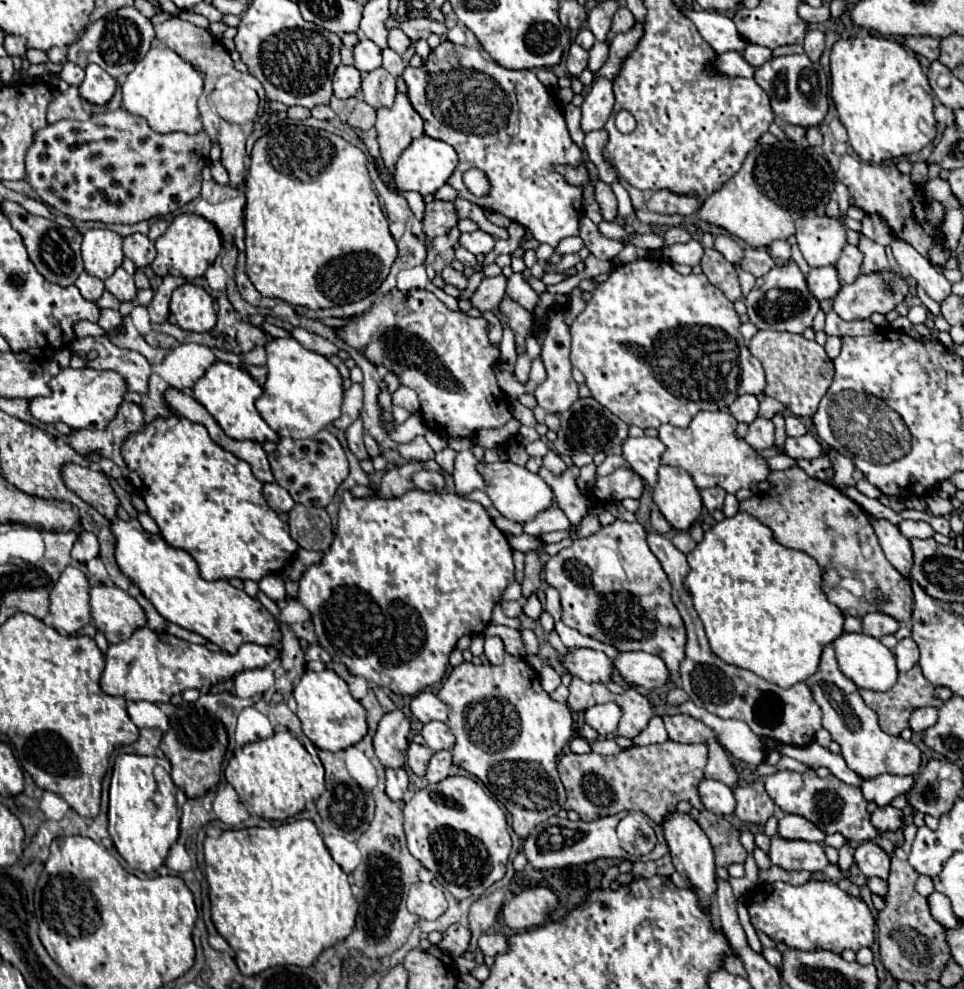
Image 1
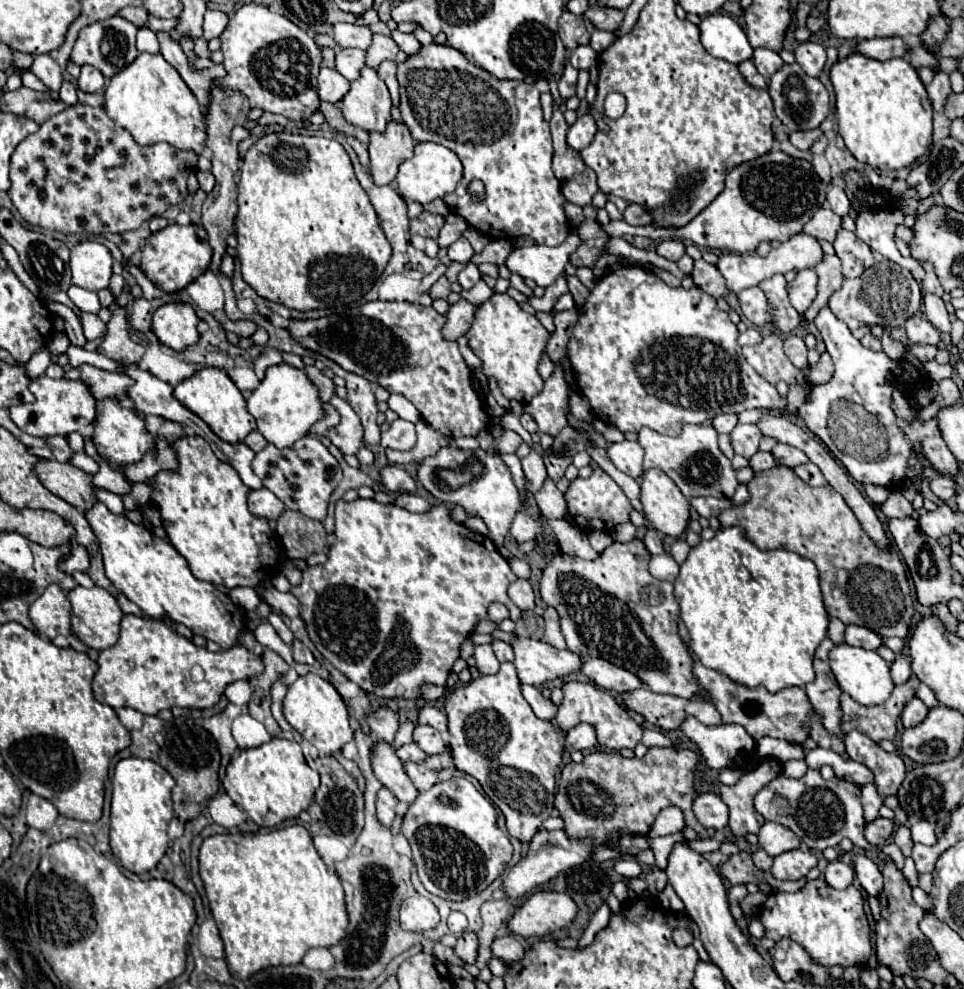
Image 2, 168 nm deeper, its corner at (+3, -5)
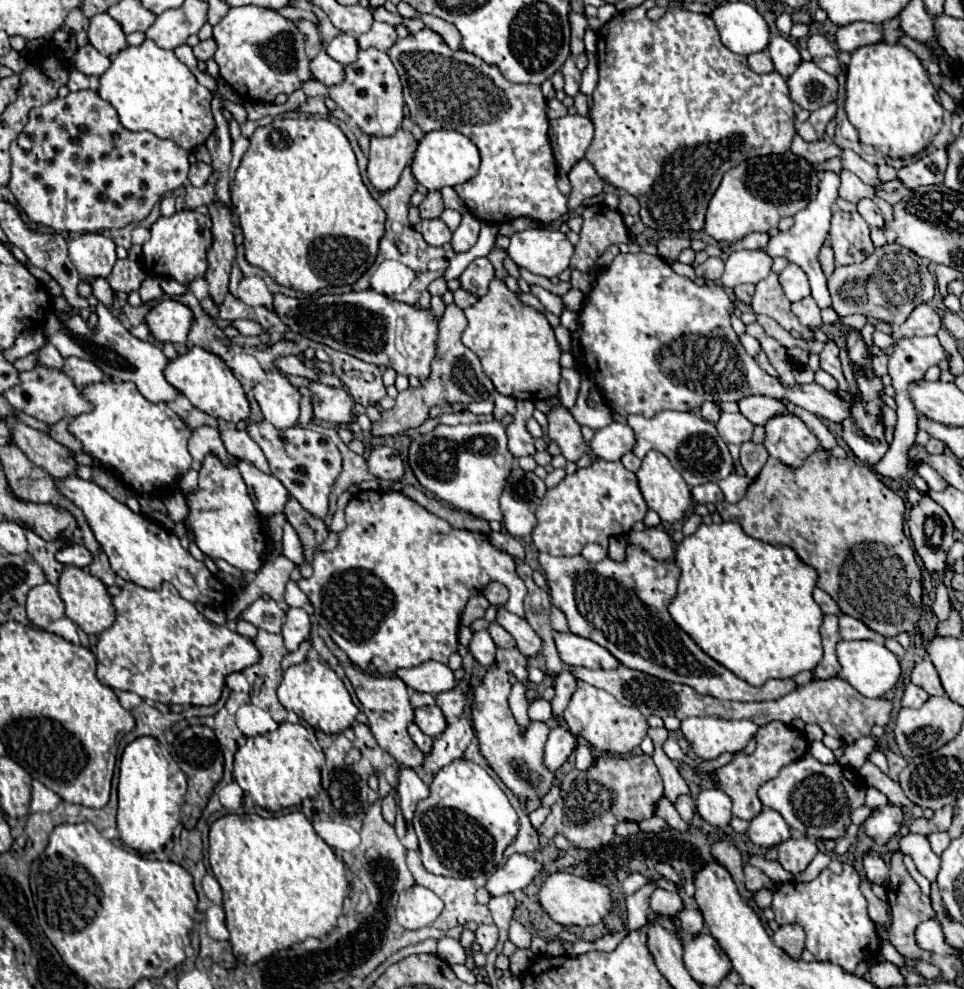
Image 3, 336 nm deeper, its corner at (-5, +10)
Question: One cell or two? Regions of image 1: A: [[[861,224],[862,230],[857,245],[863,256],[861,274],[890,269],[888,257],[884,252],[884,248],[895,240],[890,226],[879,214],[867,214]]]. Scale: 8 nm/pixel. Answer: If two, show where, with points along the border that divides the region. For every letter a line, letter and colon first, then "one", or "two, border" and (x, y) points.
A: two, border (860, 233), (872, 239), (884, 247)

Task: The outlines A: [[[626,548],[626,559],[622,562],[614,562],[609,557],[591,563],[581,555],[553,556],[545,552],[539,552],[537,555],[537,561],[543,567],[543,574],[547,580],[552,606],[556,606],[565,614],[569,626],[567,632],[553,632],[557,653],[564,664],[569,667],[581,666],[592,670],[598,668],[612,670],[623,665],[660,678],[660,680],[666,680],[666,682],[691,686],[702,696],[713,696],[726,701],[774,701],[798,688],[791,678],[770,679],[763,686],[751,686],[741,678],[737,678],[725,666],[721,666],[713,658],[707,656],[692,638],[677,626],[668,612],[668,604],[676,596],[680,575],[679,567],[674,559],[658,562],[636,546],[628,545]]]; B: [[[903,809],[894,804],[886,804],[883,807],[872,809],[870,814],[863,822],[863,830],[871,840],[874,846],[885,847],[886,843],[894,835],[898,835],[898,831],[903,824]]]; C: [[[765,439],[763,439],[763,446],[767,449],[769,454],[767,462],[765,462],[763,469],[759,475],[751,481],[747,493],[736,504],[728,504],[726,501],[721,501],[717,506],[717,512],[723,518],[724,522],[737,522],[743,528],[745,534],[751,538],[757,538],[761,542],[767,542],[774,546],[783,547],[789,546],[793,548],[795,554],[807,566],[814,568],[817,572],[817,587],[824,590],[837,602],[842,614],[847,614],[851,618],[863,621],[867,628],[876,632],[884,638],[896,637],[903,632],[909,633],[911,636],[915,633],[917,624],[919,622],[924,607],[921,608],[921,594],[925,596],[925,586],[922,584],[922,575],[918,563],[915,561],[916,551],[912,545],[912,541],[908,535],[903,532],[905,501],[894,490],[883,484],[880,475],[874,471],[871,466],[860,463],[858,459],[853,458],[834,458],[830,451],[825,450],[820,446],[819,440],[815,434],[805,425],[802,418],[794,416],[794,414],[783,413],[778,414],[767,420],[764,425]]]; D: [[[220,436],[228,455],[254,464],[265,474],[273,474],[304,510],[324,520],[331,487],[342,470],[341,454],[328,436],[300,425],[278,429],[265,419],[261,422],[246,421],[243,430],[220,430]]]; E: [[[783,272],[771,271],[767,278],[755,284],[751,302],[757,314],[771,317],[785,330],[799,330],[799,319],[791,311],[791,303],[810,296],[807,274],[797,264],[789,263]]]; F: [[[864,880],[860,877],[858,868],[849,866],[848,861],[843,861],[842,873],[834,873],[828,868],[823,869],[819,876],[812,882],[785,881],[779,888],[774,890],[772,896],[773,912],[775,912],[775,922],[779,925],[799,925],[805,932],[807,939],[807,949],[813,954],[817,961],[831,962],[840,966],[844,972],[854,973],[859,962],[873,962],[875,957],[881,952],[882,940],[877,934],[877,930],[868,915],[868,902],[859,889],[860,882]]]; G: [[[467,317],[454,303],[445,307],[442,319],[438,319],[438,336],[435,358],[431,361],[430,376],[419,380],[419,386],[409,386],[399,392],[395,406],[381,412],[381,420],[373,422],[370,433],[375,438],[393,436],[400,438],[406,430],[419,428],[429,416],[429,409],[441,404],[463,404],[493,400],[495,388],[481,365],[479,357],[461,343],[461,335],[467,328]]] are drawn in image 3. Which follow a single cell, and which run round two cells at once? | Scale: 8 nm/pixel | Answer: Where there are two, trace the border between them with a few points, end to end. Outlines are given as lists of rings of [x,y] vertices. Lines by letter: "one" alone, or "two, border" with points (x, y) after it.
A: two, border (569, 631), (592, 639), (602, 645), (620, 664)
B: one
C: two, border (820, 446), (796, 468), (782, 463), (774, 457), (769, 457)
D: two, border (245, 429), (246, 433), (261, 450), (270, 472)
E: two, border (778, 274), (778, 284), (784, 295), (791, 302)
F: one
G: one

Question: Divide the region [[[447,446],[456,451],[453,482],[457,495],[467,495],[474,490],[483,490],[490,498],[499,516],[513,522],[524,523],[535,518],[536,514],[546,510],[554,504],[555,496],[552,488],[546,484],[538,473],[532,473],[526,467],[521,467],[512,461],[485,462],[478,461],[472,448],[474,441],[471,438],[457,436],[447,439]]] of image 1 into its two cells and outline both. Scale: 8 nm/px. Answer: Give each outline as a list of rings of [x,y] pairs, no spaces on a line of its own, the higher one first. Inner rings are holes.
[[[457,436],[447,439],[447,446],[456,451],[453,482],[457,495],[467,495],[474,490],[483,490],[483,478],[475,470],[478,460],[472,452],[474,441],[471,438]]]
[[[479,461],[475,470],[482,475],[483,491],[490,498],[499,516],[513,522],[524,523],[535,518],[536,514],[554,504],[555,496],[552,488],[546,484],[538,473],[532,473],[512,461],[485,462]]]

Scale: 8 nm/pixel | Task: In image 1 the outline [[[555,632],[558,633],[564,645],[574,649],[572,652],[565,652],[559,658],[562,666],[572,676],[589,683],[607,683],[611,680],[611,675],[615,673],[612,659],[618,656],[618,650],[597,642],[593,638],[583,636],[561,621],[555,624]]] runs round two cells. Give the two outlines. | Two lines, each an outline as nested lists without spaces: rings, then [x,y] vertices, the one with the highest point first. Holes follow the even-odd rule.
[[[558,621],[558,623],[555,624],[555,632],[558,633],[558,636],[560,636],[562,642],[568,648],[591,648],[604,652],[609,659],[614,659],[619,654],[619,651],[615,650],[612,646],[597,642],[597,640],[588,636],[583,636],[580,632],[577,632],[577,630],[566,626],[564,622]]]
[[[574,648],[572,652],[565,652],[559,659],[572,676],[584,682],[607,683],[615,673],[612,659],[604,652],[591,648]]]

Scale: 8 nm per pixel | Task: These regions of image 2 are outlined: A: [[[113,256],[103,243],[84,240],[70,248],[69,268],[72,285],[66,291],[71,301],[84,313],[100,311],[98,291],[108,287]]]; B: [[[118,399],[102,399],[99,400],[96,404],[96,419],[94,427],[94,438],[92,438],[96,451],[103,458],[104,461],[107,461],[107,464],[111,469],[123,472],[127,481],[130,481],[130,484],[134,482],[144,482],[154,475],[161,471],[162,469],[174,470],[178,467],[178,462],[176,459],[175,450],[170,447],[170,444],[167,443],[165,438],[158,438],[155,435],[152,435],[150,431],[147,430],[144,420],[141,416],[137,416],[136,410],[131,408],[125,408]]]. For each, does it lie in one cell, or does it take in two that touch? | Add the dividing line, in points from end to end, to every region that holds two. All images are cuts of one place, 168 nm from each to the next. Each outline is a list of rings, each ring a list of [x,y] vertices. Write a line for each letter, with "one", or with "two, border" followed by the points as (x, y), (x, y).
A: two, border (72, 284), (85, 288), (97, 292)
B: two, border (156, 437), (154, 447), (140, 459), (125, 463), (121, 467), (122, 471)

